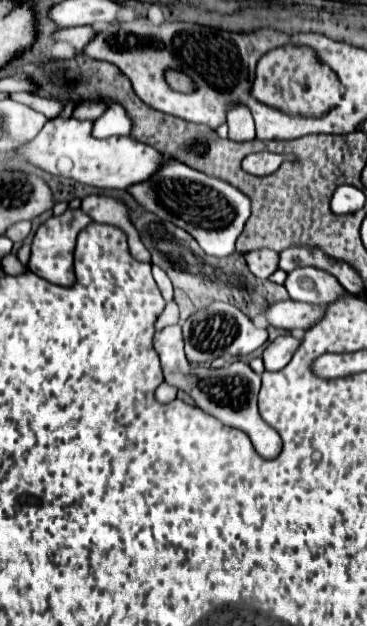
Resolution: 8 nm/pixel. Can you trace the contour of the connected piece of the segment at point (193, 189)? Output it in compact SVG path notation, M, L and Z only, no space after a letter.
M168 160L154 178L130 186L128 192L148 212L154 212L162 220L170 220L172 224L184 228L198 240L206 254L218 258L236 252L236 238L240 236L250 216L250 198L246 194L242 194L232 184L218 178L210 178L198 170L188 168L186 164L180 164L178 160Z

